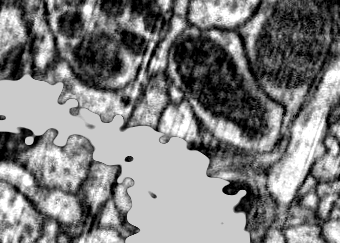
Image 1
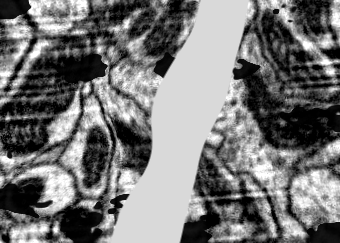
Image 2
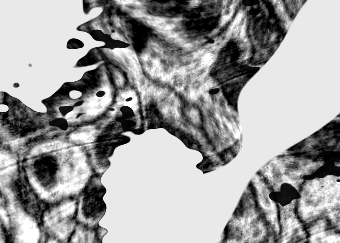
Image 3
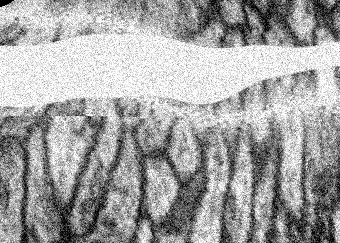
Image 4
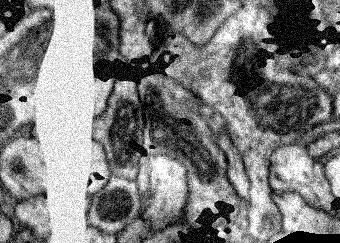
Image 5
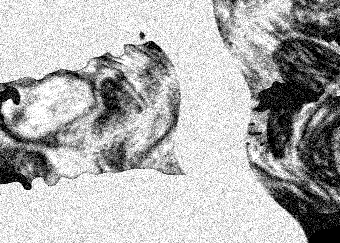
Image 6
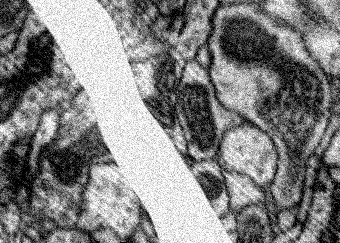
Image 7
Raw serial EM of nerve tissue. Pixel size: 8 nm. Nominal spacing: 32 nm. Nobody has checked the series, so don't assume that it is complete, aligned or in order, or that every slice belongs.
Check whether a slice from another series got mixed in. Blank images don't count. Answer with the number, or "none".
4

